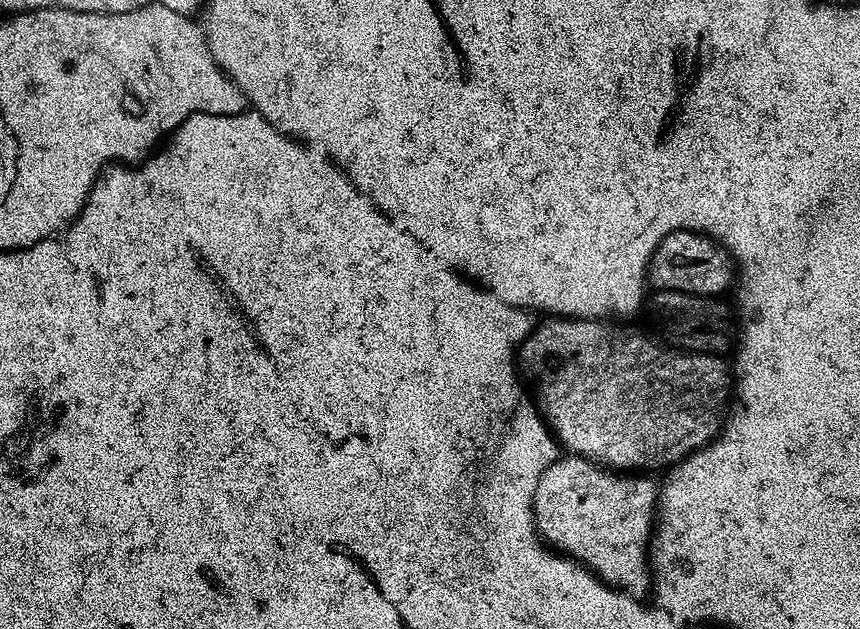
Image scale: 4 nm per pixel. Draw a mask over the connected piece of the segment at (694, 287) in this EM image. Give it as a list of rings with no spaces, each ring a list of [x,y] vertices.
[[[680,228],[677,232],[666,234],[666,238],[658,242],[648,263],[647,279],[656,290],[719,297],[724,294],[720,292],[733,287],[734,261],[712,237],[703,232],[691,232],[689,228]]]

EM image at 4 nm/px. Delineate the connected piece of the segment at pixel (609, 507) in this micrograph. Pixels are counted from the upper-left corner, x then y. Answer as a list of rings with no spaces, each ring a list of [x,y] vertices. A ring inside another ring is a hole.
[[[561,455],[538,478],[538,490],[534,490],[534,514],[536,529],[551,547],[567,554],[573,560],[587,564],[605,584],[613,585],[632,594],[639,584],[650,577],[650,541],[654,535],[654,517],[658,512],[658,484],[648,474],[625,474],[613,470],[587,456]]]

